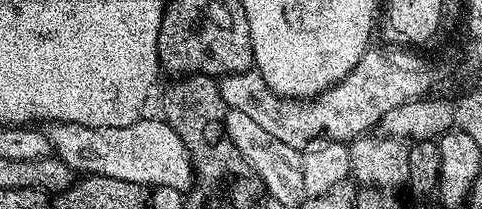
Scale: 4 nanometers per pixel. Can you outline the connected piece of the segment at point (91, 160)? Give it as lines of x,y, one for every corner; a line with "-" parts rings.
140,118
129,126
48,123
45,135
55,159
65,162
72,173
121,178
121,182
133,182
151,188
173,186
173,190
190,193
195,183
195,171
189,150
185,150
185,142
181,142
177,130
173,130
166,120
147,119

